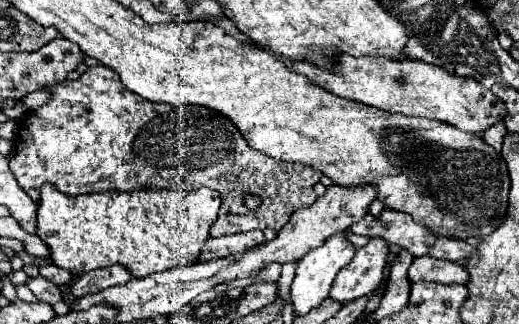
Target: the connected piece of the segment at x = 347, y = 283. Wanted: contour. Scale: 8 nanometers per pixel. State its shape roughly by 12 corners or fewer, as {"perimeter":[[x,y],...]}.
{"perimeter":[[371,238],[339,272],[329,298],[345,304],[383,282],[389,246]]}

